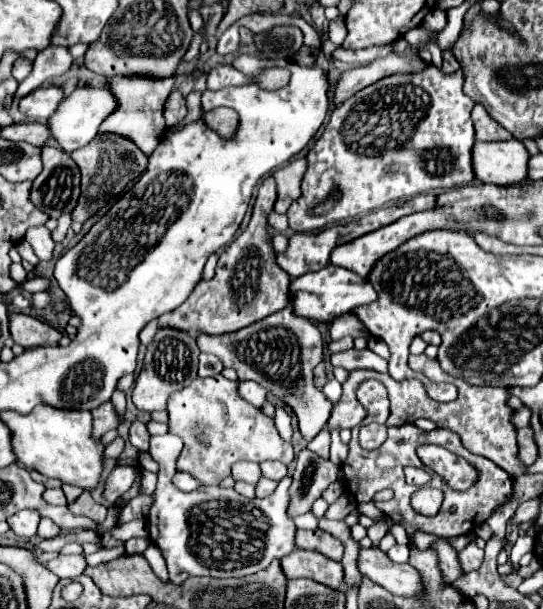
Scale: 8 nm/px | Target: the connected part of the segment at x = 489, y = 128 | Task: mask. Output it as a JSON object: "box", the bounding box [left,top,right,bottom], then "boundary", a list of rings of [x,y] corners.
{"box":[476,111,512,141],"boundary":[[[482,111],[480,115],[480,127],[476,129],[476,139],[478,141],[506,141],[512,139],[512,135],[508,135],[508,131],[504,131],[504,127],[500,127],[486,111]]]}

